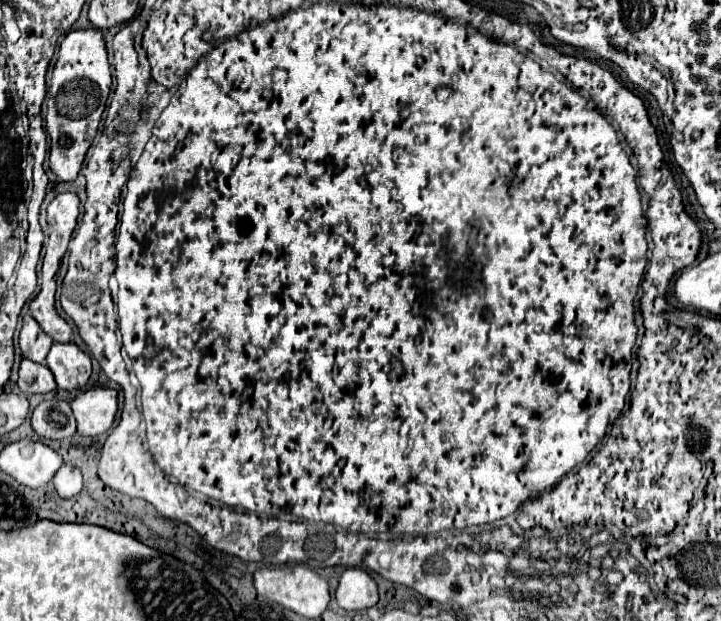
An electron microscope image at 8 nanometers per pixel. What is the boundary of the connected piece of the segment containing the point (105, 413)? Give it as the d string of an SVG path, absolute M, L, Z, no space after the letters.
M91 388L71 402L77 432L81 436L99 436L113 426L117 414L117 390Z

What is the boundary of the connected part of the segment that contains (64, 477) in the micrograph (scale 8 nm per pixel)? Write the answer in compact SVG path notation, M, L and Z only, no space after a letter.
M63 464L59 468L59 472L53 478L55 490L61 498L71 498L77 496L83 490L83 478L81 478L81 470L69 464Z

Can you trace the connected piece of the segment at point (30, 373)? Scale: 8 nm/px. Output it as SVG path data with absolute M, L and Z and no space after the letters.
M27 358L21 360L17 386L23 394L39 394L39 392L45 394L45 392L51 392L57 388L53 372L45 364L37 364Z

